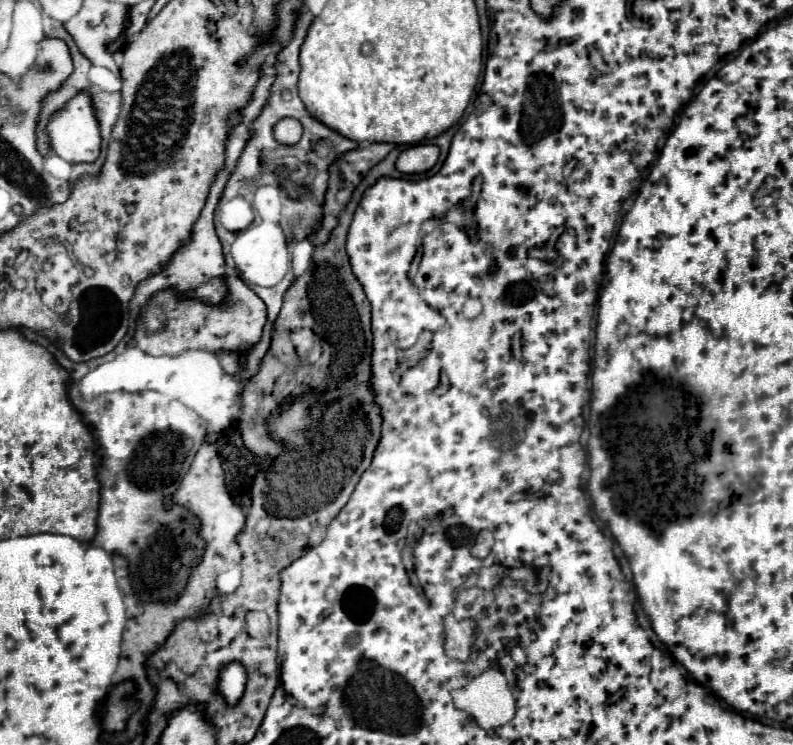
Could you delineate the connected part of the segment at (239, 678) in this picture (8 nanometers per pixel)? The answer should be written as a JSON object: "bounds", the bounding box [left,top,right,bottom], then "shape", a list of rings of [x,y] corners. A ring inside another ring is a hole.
{"bounds":[219,664,247,702],"shape":[[[239,664],[224,666],[219,672],[219,691],[229,702],[237,702],[241,696],[241,690],[245,688],[245,680],[247,680],[247,674]]]}

